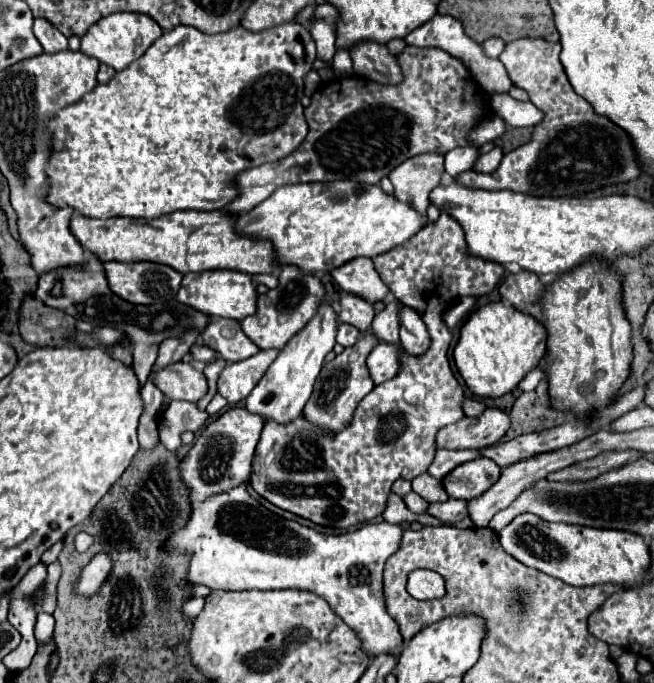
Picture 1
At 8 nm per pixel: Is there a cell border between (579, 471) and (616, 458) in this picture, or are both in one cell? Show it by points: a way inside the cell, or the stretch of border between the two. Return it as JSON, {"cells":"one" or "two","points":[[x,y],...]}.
{"cells":"one","points":[[579,468]]}

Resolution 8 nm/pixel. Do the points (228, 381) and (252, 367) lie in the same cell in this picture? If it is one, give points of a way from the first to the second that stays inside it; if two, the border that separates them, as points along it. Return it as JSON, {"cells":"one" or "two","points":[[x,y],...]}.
{"cells":"one","points":[[244,382]]}

